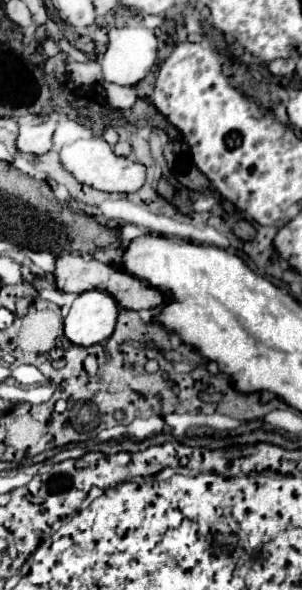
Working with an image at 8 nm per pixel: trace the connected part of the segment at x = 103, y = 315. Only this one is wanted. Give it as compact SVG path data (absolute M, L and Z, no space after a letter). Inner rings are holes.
M99 289L81 293L65 317L65 337L81 347L101 343L115 331L119 315L117 301Z

